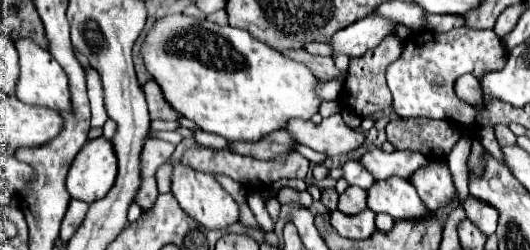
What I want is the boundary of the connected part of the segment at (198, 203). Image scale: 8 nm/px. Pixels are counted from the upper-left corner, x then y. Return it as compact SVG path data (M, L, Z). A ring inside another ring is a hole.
M173 163L171 173L171 193L179 201L179 205L201 225L207 229L221 229L229 227L239 219L239 207L233 201L233 197L221 187L221 183L215 179L213 173L205 173L193 167L187 167L183 163Z

